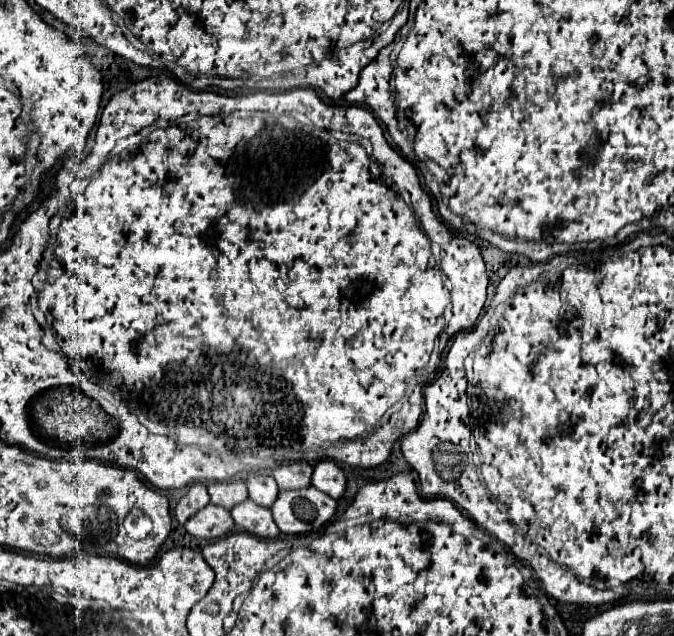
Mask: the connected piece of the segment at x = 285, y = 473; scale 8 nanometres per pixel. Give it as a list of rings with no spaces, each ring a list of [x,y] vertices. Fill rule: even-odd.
[[[288,461],[286,465],[280,465],[274,469],[272,477],[278,483],[280,489],[304,489],[310,485],[312,477],[312,465],[308,461]],[[296,463],[296,465],[288,465]]]

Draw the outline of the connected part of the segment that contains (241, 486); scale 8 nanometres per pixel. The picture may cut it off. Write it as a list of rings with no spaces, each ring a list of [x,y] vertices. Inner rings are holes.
[[[226,481],[226,483],[210,483],[208,485],[210,503],[232,509],[240,501],[248,499],[248,489],[244,481]]]

